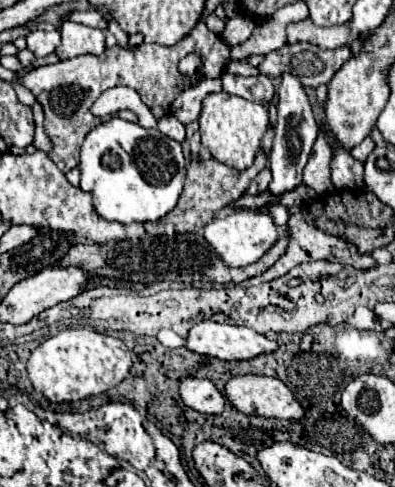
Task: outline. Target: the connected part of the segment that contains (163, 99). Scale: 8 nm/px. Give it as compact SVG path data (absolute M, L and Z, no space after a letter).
M201 20L189 34L189 38L183 38L177 46L157 46L157 44L139 44L135 48L105 48L99 56L85 54L71 60L61 60L53 66L35 68L35 72L29 72L19 78L21 84L25 84L35 98L43 104L45 112L45 134L53 142L53 150L47 152L47 156L53 160L53 164L67 174L71 168L79 166L79 152L83 146L85 136L103 120L91 114L93 102L109 88L113 86L129 86L133 88L143 104L149 106L155 118L161 118L169 112L169 106L177 98L183 88L189 88L187 78L183 78L177 72L179 60L189 54L199 52L203 60L203 74L205 78L219 78L225 72L225 66L231 60L231 46L223 42L223 38L215 32L211 32L205 22Z

